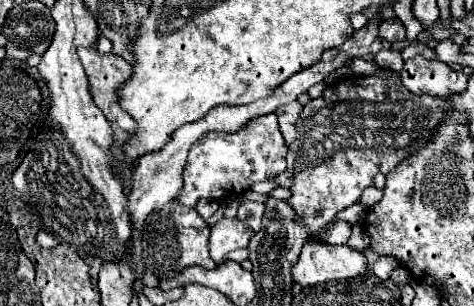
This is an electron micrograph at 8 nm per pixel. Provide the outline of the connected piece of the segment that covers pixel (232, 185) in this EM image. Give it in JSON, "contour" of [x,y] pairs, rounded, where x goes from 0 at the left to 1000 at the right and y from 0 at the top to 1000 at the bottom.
{"contour":[[[551,379],[525,399],[496,438],[445,431],[399,490],[399,516],[386,556],[386,614],[373,654],[390,673],[411,673],[420,647],[483,647],[508,641],[538,595],[572,588],[601,556],[605,484],[584,412],[584,379]]]}

